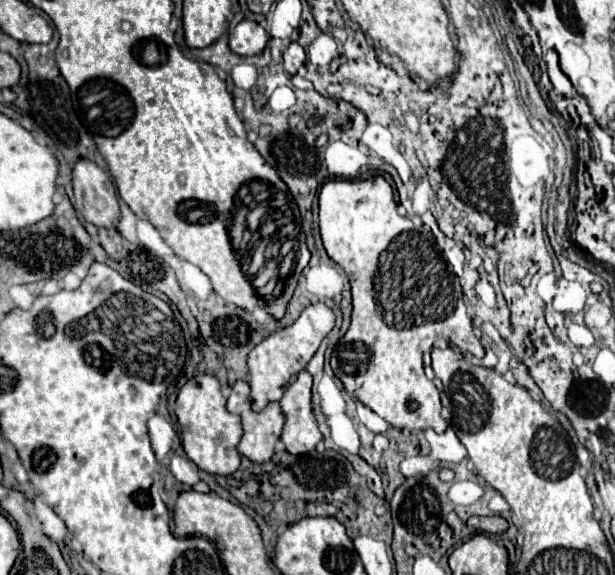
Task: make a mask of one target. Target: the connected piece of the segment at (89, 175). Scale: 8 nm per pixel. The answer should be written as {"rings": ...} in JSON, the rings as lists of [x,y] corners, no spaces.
{"rings":[[[86,159],[74,165],[72,177],[74,197],[82,217],[96,227],[114,227],[120,219],[120,205],[110,177]]]}

